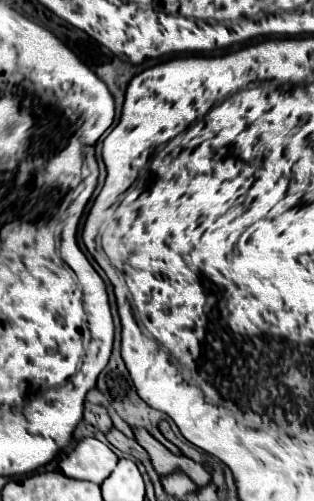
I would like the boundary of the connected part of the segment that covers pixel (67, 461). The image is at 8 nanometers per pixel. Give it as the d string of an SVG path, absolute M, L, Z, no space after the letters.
M84 438L58 466L68 478L102 484L104 478L114 470L116 462L118 456L106 444L96 438Z

